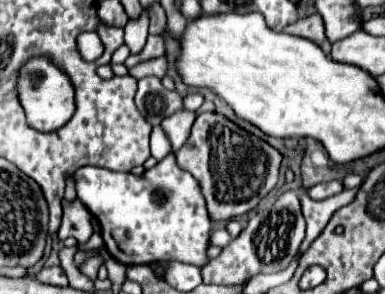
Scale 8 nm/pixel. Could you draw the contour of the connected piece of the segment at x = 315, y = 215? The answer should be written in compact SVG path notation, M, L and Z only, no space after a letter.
M302 188L302 198L300 198L300 200L302 200L304 218L306 218L306 238L304 238L304 240L316 238L316 236L324 230L324 226L328 224L330 216L332 216L338 208L350 204L350 202L356 198L356 192L358 192L358 188L342 190L340 194L336 194L336 196L332 196L332 198L326 198L324 202L316 202L316 200L312 200L312 198L306 194L306 190Z

